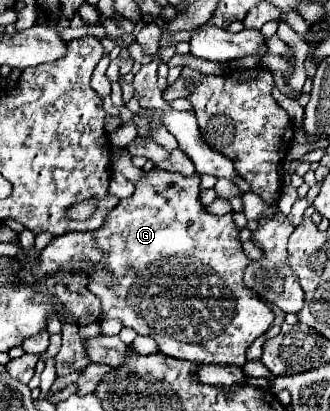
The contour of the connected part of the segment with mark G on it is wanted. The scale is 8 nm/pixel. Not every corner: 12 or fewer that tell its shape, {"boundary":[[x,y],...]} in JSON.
{"boundary":[[200,177],[134,181],[22,283],[86,273],[104,319],[160,353],[242,367],[274,321]]}

